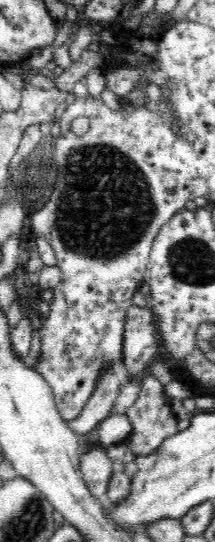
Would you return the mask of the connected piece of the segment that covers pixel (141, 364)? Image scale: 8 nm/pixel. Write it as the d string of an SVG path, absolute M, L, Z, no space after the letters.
M133 305L130 307L125 316L124 322L124 336L122 337L122 364L128 371L127 377L130 380L139 378L146 370L148 363L156 356L156 331L153 329L153 315L150 314L148 307L142 308Z

